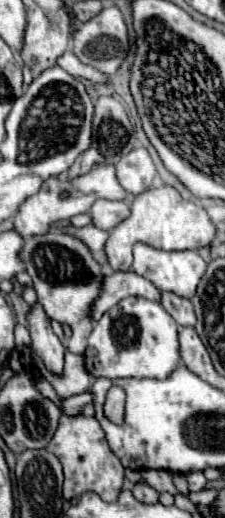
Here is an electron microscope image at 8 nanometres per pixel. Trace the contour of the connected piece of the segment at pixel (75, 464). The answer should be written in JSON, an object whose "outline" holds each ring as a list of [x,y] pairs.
{"outline":[[[64,416],[60,418],[58,430],[54,432],[50,444],[46,446],[64,468],[64,498],[72,500],[84,492],[96,492],[104,502],[116,502],[122,482],[124,482],[124,466],[118,456],[110,450],[104,430],[100,428],[96,418],[86,416]]]}

